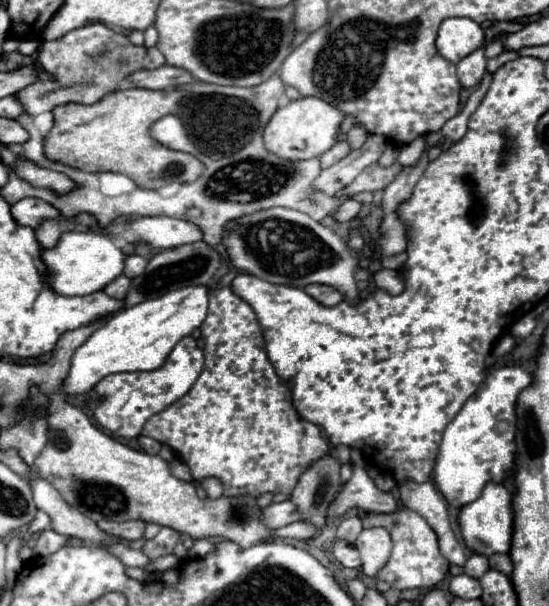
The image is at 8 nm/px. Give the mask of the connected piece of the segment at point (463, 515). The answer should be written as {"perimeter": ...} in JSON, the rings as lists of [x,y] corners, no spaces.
{"perimeter":[[[488,482],[480,494],[478,500],[464,504],[458,510],[458,526],[462,532],[462,538],[466,546],[484,556],[492,556],[498,552],[508,552],[510,548],[510,536],[512,536],[512,496],[510,492],[498,484],[498,482]]]}

